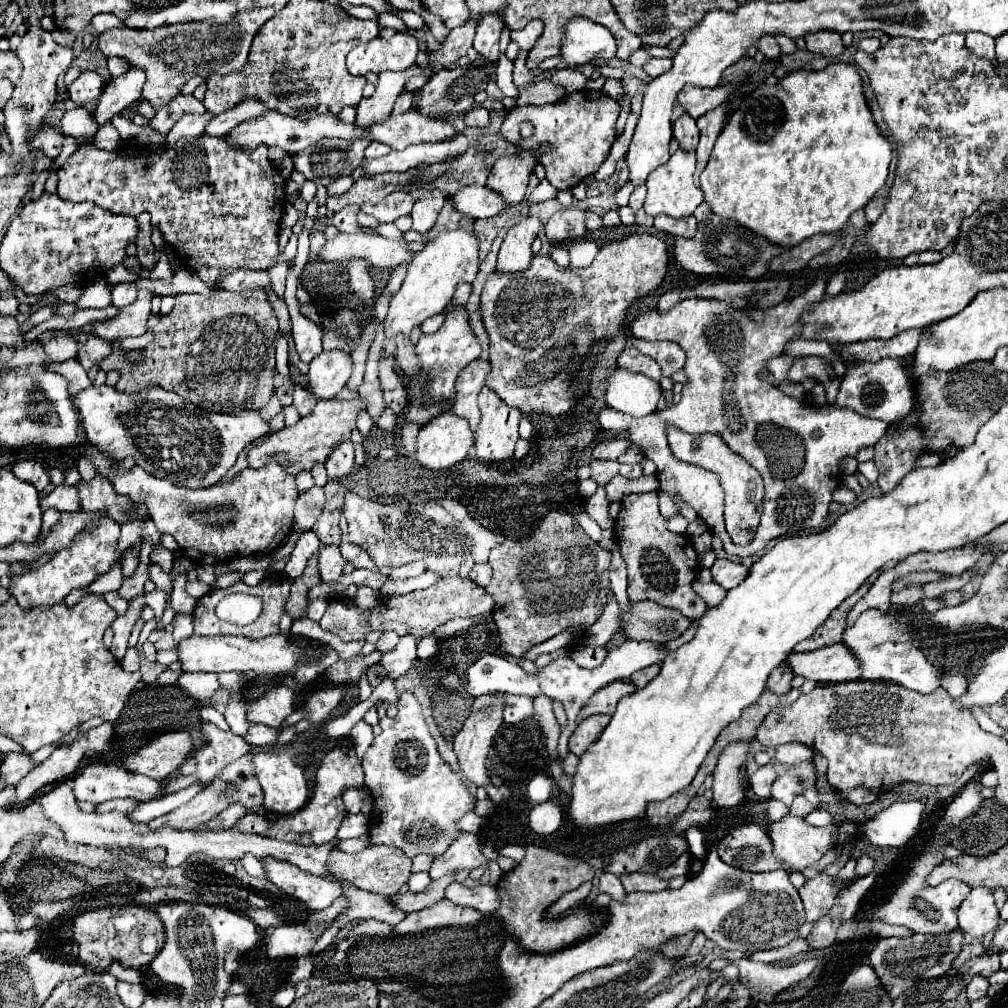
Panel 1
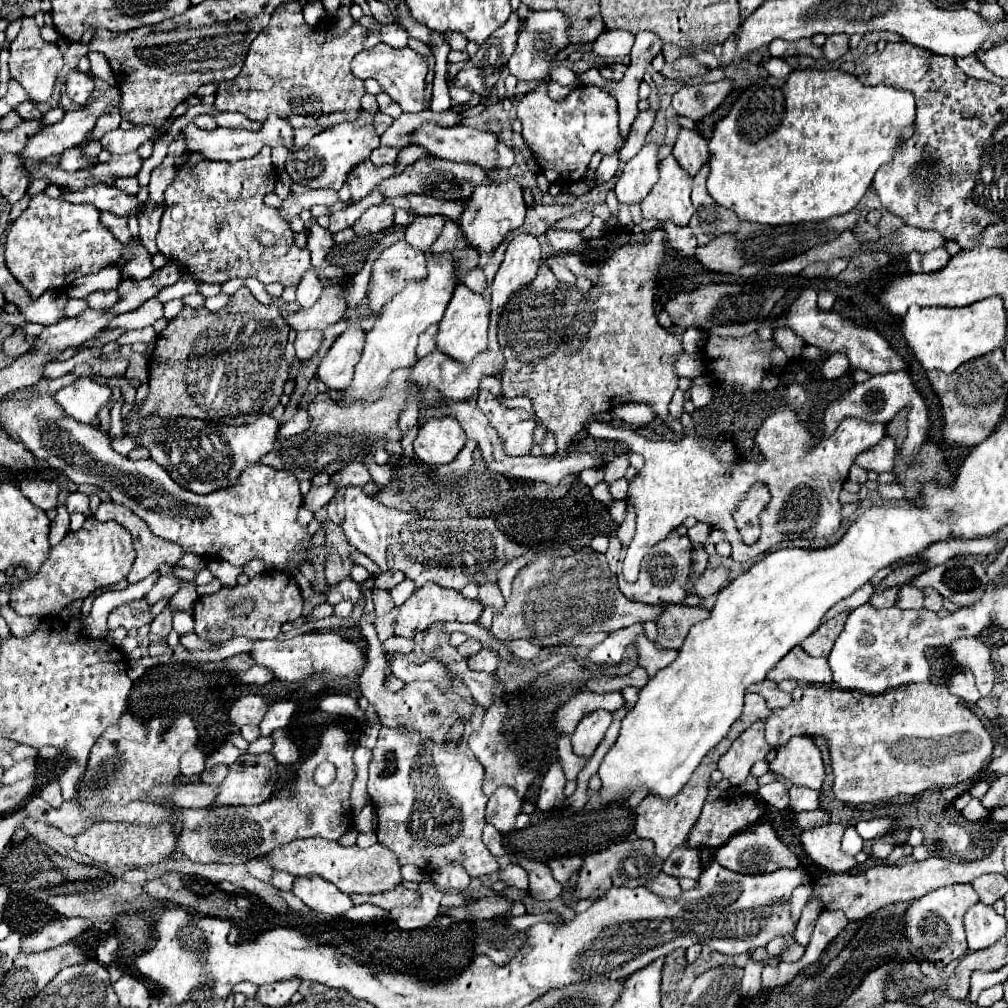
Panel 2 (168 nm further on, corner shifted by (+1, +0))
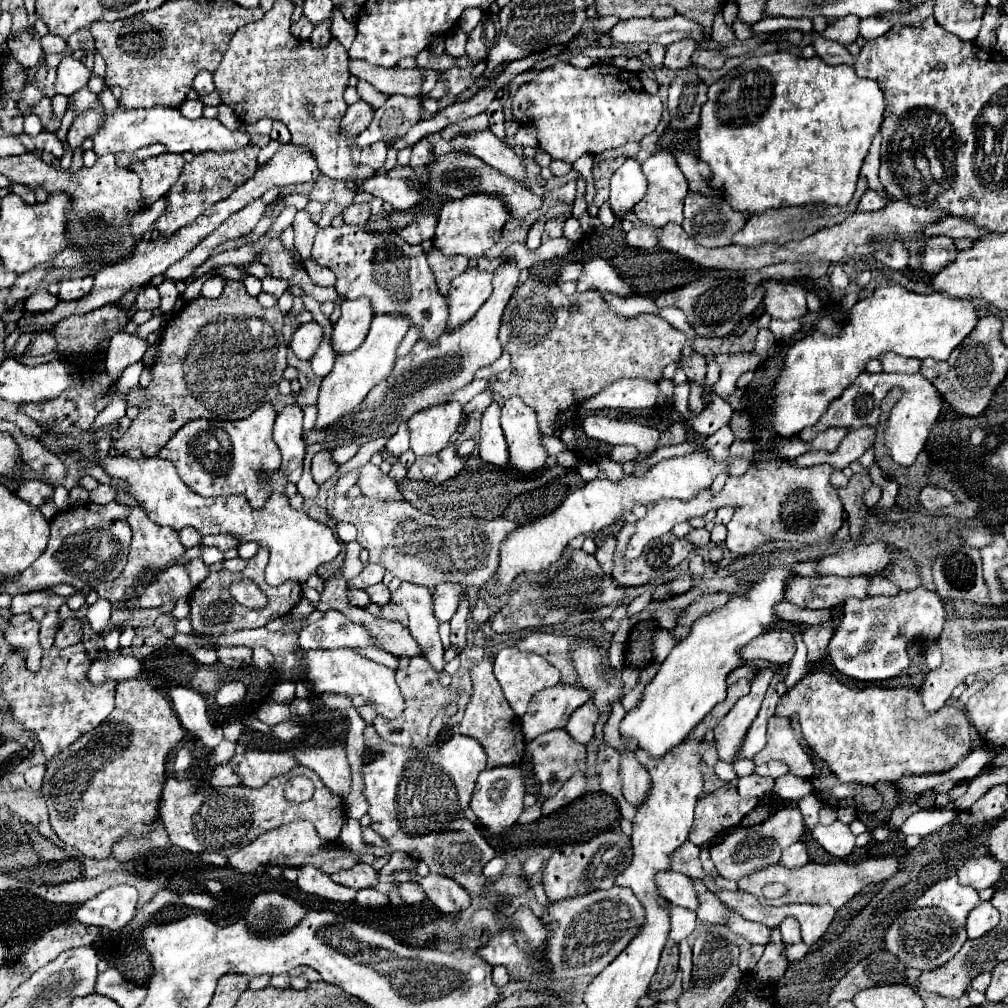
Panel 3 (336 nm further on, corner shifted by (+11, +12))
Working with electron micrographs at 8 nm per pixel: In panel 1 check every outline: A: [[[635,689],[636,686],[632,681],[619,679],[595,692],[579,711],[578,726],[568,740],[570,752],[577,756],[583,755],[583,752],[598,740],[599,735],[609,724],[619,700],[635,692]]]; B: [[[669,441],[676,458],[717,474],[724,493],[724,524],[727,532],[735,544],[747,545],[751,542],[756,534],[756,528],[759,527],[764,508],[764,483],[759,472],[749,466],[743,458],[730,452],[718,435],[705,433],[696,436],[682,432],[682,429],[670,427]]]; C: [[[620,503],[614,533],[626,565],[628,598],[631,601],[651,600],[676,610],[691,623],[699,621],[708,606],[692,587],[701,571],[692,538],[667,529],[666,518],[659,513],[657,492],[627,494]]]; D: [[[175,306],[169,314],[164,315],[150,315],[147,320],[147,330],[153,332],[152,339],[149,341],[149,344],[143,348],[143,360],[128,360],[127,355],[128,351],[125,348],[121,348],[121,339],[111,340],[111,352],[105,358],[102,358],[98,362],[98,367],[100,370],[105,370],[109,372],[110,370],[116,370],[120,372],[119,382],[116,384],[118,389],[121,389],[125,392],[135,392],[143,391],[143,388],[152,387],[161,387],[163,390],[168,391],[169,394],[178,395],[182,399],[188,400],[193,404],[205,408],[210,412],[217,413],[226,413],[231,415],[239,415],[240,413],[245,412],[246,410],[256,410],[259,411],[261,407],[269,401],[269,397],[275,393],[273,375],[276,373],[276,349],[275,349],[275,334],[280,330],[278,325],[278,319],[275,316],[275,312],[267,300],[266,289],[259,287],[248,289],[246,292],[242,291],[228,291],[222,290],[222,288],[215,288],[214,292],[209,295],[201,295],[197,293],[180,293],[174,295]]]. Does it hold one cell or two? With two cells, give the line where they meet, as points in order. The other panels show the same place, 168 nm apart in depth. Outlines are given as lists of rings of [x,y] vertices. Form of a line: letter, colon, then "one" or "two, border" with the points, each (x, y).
A: two, border (610, 716), (597, 713), (578, 721)
B: one
C: one
D: one

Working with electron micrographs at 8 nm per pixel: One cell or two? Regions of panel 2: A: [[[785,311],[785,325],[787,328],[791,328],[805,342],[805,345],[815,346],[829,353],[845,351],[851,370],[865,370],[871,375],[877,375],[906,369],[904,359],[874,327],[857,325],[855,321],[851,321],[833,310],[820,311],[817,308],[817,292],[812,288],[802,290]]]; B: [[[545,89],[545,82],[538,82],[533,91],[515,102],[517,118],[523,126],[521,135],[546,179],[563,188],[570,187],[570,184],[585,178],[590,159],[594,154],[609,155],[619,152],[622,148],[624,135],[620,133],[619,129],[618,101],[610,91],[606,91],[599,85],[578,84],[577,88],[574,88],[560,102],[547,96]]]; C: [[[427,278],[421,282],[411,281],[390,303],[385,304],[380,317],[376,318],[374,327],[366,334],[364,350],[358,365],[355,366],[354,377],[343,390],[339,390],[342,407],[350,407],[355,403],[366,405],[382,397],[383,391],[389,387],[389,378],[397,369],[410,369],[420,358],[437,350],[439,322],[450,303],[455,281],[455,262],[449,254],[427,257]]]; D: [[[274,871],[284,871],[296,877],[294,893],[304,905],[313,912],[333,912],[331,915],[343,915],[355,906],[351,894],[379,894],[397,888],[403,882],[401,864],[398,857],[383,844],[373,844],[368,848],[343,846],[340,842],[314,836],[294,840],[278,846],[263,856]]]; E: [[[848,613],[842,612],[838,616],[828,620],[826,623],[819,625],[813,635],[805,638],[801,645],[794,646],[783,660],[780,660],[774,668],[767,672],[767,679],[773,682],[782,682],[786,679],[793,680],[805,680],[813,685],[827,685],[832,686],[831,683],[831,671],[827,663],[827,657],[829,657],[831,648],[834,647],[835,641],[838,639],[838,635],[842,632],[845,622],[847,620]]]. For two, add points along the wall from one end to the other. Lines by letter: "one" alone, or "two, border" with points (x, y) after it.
A: one
B: one
C: two, border (438, 325), (431, 324), (418, 337), (415, 353), (419, 358)
D: two, border (296, 877), (310, 874), (318, 875), (327, 879), (349, 895)
E: two, border (801, 645), (809, 655), (826, 657)

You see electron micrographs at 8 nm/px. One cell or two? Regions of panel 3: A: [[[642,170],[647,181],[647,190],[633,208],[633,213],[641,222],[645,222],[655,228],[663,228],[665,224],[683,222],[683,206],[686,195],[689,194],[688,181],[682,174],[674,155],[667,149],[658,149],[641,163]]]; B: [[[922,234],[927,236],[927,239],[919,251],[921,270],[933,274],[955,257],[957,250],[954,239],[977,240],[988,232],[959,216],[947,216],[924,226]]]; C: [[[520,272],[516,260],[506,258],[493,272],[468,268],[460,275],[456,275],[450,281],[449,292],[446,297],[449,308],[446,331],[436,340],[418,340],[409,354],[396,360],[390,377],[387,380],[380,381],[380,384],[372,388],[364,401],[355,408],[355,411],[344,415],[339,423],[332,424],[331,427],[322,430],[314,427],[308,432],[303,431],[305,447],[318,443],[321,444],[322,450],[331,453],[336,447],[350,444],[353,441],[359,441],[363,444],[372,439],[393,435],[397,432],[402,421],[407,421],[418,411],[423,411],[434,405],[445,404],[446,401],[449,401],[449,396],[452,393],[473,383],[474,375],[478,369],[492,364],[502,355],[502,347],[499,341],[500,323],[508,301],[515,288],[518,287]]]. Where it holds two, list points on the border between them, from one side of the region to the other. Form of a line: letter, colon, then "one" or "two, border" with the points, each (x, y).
A: one
B: two, border (927, 237), (931, 235), (945, 235), (953, 240)
C: two, border (492, 272), (492, 289), (475, 314), (453, 330), (446, 331)

